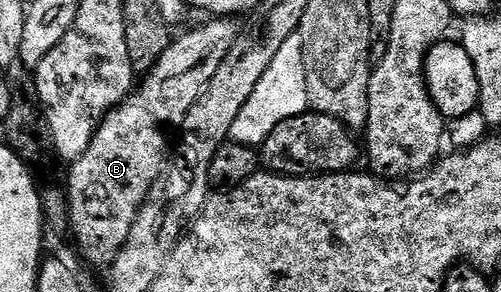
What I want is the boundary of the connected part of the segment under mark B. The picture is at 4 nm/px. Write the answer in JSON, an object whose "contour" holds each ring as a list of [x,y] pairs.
{"contour":[[[211,18],[208,20],[211,20],[211,21],[209,21],[208,24],[204,26],[204,28],[195,28],[192,30],[192,32],[185,33],[184,36],[176,35],[174,39],[172,39],[171,44],[165,50],[165,54],[161,54],[161,58],[157,58],[157,62],[155,63],[155,65],[152,66],[152,68],[150,68],[147,71],[147,73],[145,73],[142,79],[138,81],[137,87],[134,89],[134,91],[132,91],[131,95],[128,96],[126,100],[123,100],[120,104],[118,104],[118,106],[116,106],[116,108],[113,109],[113,111],[108,116],[106,116],[105,119],[101,121],[101,123],[99,124],[99,129],[97,129],[97,131],[95,131],[95,133],[93,134],[93,142],[89,142],[89,150],[85,150],[85,154],[81,154],[81,158],[77,158],[70,165],[71,173],[68,174],[67,180],[65,179],[65,187],[67,189],[67,201],[69,202],[69,214],[71,215],[71,226],[70,226],[69,232],[70,232],[70,235],[72,234],[75,235],[75,240],[77,243],[79,243],[80,254],[83,255],[84,258],[87,259],[88,262],[91,264],[103,264],[103,266],[109,266],[115,260],[115,256],[121,250],[121,246],[129,238],[129,230],[133,226],[133,222],[135,221],[135,215],[139,213],[139,207],[142,206],[143,200],[149,194],[149,190],[151,189],[151,187],[155,185],[156,180],[158,180],[159,177],[162,176],[165,171],[165,163],[163,164],[163,155],[165,155],[167,152],[167,140],[165,137],[163,137],[163,127],[165,127],[166,124],[175,124],[175,126],[182,125],[184,118],[187,117],[187,115],[189,114],[189,110],[193,106],[193,102],[197,102],[197,98],[201,98],[201,94],[205,90],[205,86],[209,86],[209,78],[213,78],[213,74],[217,74],[217,70],[221,67],[221,62],[225,62],[225,54],[229,54],[229,50],[233,46],[233,42],[235,41],[235,39],[239,37],[241,28],[240,28],[240,25],[237,26],[234,24],[236,22],[234,19]]]}

